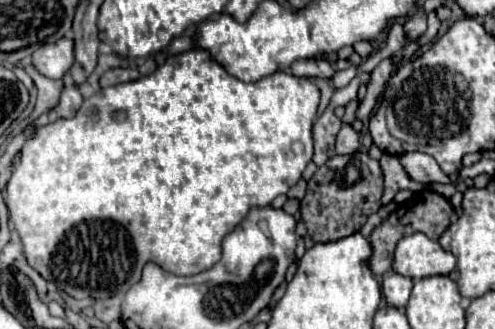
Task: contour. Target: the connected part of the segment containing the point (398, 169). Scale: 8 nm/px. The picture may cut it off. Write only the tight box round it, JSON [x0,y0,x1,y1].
[379,154,425,206]

